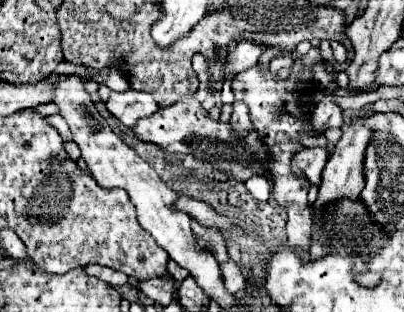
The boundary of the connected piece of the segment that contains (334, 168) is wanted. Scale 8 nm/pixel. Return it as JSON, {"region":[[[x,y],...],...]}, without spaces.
{"region":[[[364,116],[364,118],[358,118],[352,126],[342,126],[342,138],[340,138],[340,142],[336,144],[336,150],[334,150],[334,156],[328,160],[328,164],[326,164],[326,168],[324,168],[324,174],[322,174],[322,184],[320,184],[320,192],[318,192],[318,200],[316,200],[316,204],[314,204],[314,208],[322,208],[322,204],[330,204],[330,200],[342,200],[342,196],[346,196],[348,200],[354,200],[354,198],[358,198],[360,196],[360,192],[362,192],[362,188],[364,188],[364,176],[362,176],[362,166],[364,166],[364,152],[366,152],[366,146],[368,146],[368,142],[370,142],[370,130],[364,126],[364,120],[366,120],[368,116]]]}

